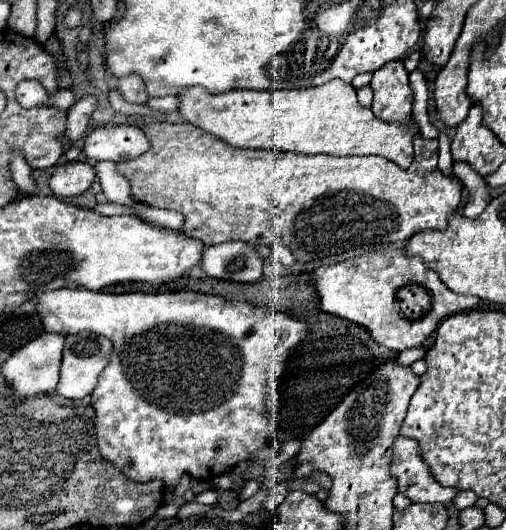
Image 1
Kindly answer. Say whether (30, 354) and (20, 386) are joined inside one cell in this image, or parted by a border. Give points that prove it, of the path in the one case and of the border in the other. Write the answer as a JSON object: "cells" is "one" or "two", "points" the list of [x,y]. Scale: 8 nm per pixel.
{"cells":"one","points":[[26,370]]}

